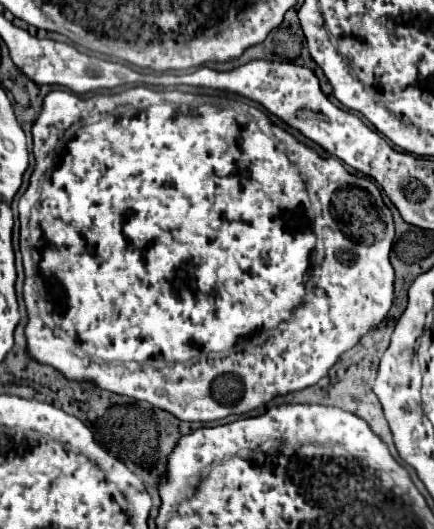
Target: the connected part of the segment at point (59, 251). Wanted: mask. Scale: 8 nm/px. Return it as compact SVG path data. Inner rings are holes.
M49 85L49 87L53 87L53 89L45 97L43 111L39 113L39 117L33 125L35 168L30 178L37 178L38 181L31 179L29 189L19 199L21 253L23 253L23 267L27 273L25 275L27 283L25 283L23 293L25 293L25 305L29 311L29 323L27 323L25 335L27 335L27 351L33 359L49 363L51 367L61 371L67 379L95 381L101 389L107 389L107 391L113 391L119 395L127 395L127 397L133 397L139 401L147 401L159 409L173 413L175 417L179 417L183 421L215 421L215 419L223 419L227 415L247 413L259 405L265 405L267 401L271 401L271 397L315 385L323 375L327 375L327 371L333 367L333 363L339 359L341 353L345 353L347 349L357 345L357 341L367 331L375 329L385 319L387 311L393 305L395 273L389 263L393 233L395 233L395 237L399 237L409 229L415 229L415 226L403 221L396 207L384 192L382 192L383 199L381 199L381 191L377 189L377 185L371 179L351 173L351 187L349 187L349 171L337 159L321 159L329 154L293 128L285 129L306 145L299 143L293 135L279 131L275 127L275 139L279 139L285 145L287 153L279 151L275 147L275 141L257 127L257 121L265 119L265 115L259 109L265 112L274 124L280 127L288 125L277 120L277 117L268 113L260 104L244 97L244 103L239 103L239 101L229 103L225 99L189 99L185 93L165 93L165 91L157 93L147 87L133 87L119 95L93 95L94 93L91 92L88 93L88 97L79 97L71 91L63 91L64 87L60 85ZM245 103L259 109L249 107ZM307 193L309 193L309 197L323 203L323 207L327 207L327 199L331 204L332 195L337 195L335 209L343 209L343 215L347 215L347 233L349 233L347 237L355 239L355 243L351 243L351 250L343 253L340 258L341 263L345 263L339 266L340 271L331 273L331 261L321 261L321 277L315 283L315 297L311 301L305 301L305 297L307 297L307 283L311 281L311 269L313 269L311 253L313 253L317 237L311 231L313 213L309 209ZM31 229L33 229L33 233L39 233L37 235L39 239L33 239L35 245L31 241ZM31 257L33 257L33 269L35 269L33 279L29 279L31 277L29 275ZM29 281L35 281L39 297L43 299L41 311L39 311L39 307L29 309Z

